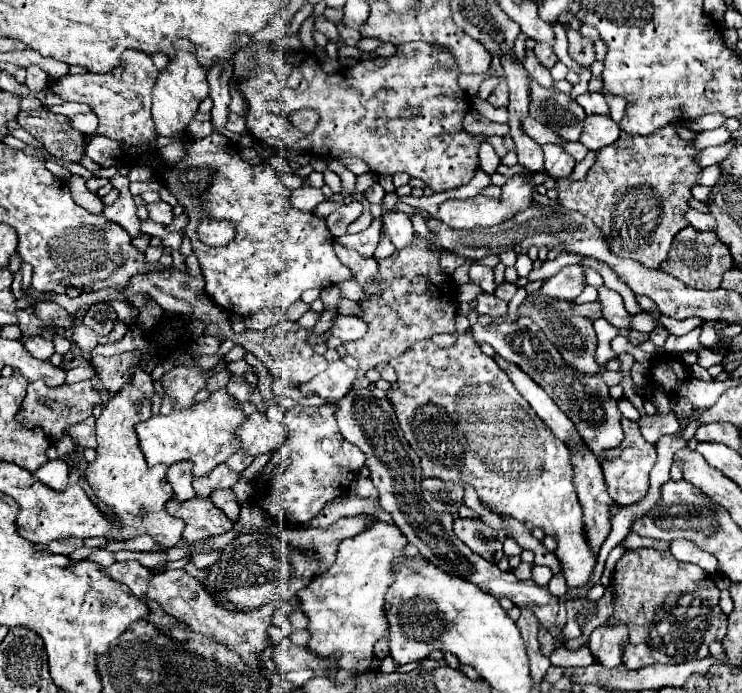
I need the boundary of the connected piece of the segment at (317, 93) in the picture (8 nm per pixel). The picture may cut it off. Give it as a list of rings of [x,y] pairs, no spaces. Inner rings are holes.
[[[264,42],[254,44],[252,52],[258,58],[258,68],[254,74],[240,78],[236,84],[246,100],[246,128],[256,140],[268,144],[270,148],[298,148],[326,160],[328,156],[356,156],[378,176],[406,172],[412,178],[424,180],[434,192],[468,184],[474,176],[474,170],[478,168],[480,142],[462,128],[462,118],[470,110],[470,102],[468,94],[458,84],[460,68],[448,48],[428,42],[402,44],[398,46],[396,56],[360,60],[354,68],[344,68],[336,74],[324,74],[314,56],[296,54],[292,58],[282,58],[274,54],[270,46],[264,46]],[[302,108],[310,108],[320,116],[318,126],[310,134],[302,134],[290,122],[290,114]]]

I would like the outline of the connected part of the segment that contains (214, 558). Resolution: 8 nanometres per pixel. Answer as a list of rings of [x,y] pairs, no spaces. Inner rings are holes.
[[[222,551],[194,553],[192,557],[196,568],[202,569],[208,567],[220,560]]]

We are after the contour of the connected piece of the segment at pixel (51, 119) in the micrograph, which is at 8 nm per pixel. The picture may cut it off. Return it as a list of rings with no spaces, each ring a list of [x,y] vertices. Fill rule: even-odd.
[[[40,106],[30,112],[20,112],[16,122],[42,142],[42,146],[58,160],[78,162],[84,156],[84,134],[74,130],[68,118],[58,118],[58,114]]]

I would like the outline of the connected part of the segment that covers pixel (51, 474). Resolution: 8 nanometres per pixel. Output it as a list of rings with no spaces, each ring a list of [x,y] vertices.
[[[52,460],[48,464],[44,464],[42,468],[38,468],[34,472],[34,476],[44,482],[46,486],[50,486],[52,490],[64,490],[68,486],[68,464],[64,460]]]

